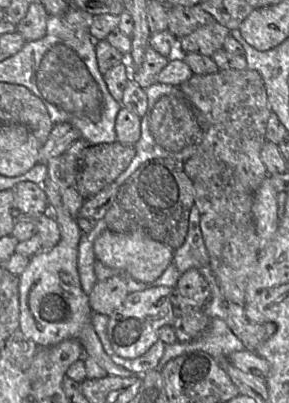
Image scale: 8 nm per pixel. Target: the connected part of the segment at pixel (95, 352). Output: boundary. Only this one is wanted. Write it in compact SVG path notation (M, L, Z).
M91 321L84 325L79 339L85 351L84 356L89 356L94 359L109 375L119 377L132 377L136 375L124 367L115 364L106 354Z

